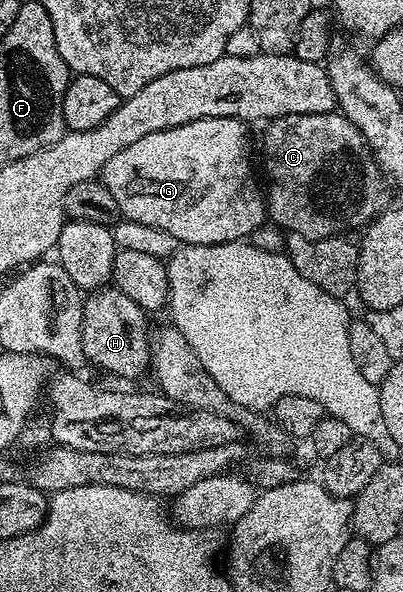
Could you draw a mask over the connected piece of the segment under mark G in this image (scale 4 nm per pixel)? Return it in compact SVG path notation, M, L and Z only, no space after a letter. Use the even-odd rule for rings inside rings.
M211 117L210 119L198 119L194 123L186 123L182 127L158 131L154 135L146 135L146 139L138 139L138 143L126 147L126 151L118 151L118 155L114 155L100 170L98 177L104 182L106 191L110 191L110 195L114 195L114 199L118 199L120 212L127 220L146 223L150 227L158 227L162 231L170 231L170 235L174 235L174 239L178 243L184 245L221 245L231 241L243 241L251 238L251 233L263 221L266 221L266 197L261 186L259 189L255 179L252 178L252 157L248 154L248 129L249 126L236 117Z

